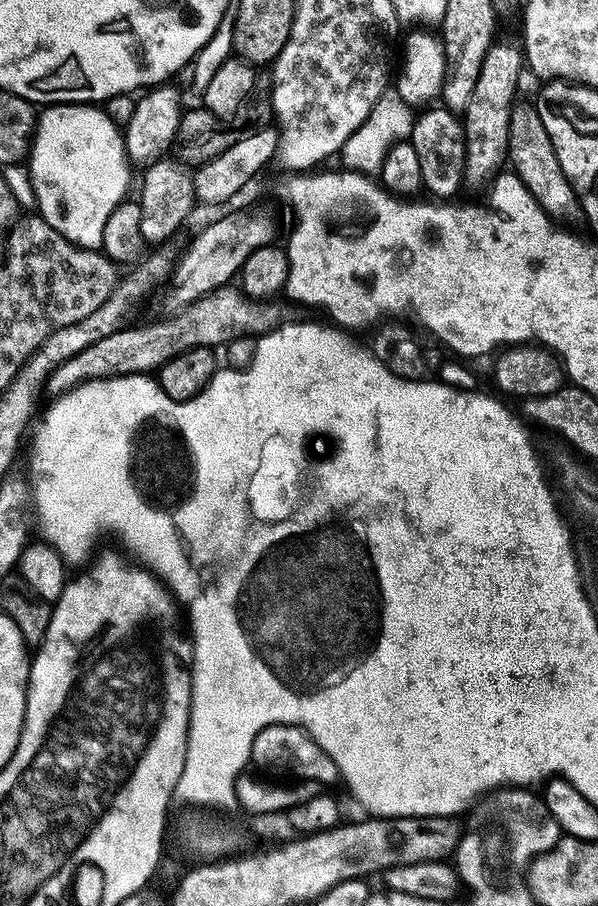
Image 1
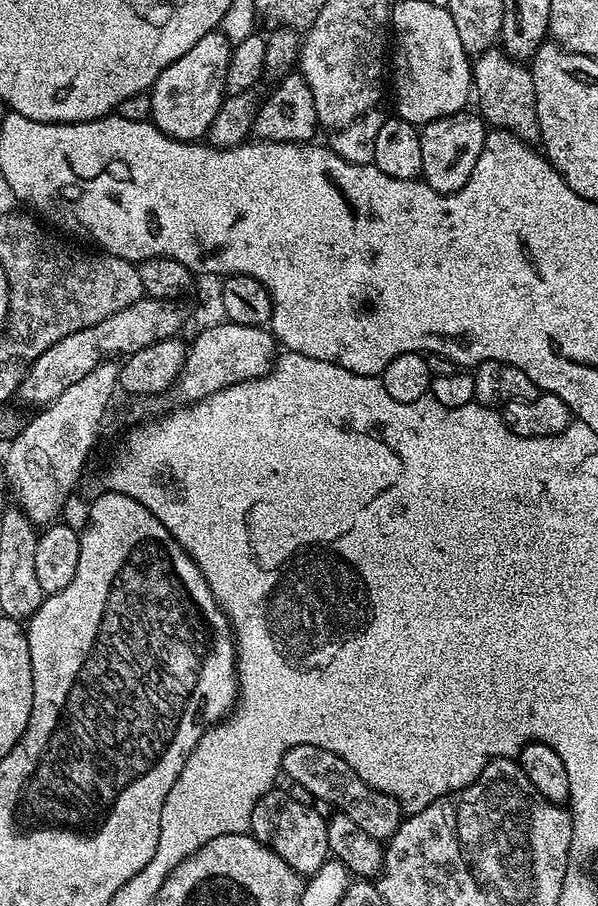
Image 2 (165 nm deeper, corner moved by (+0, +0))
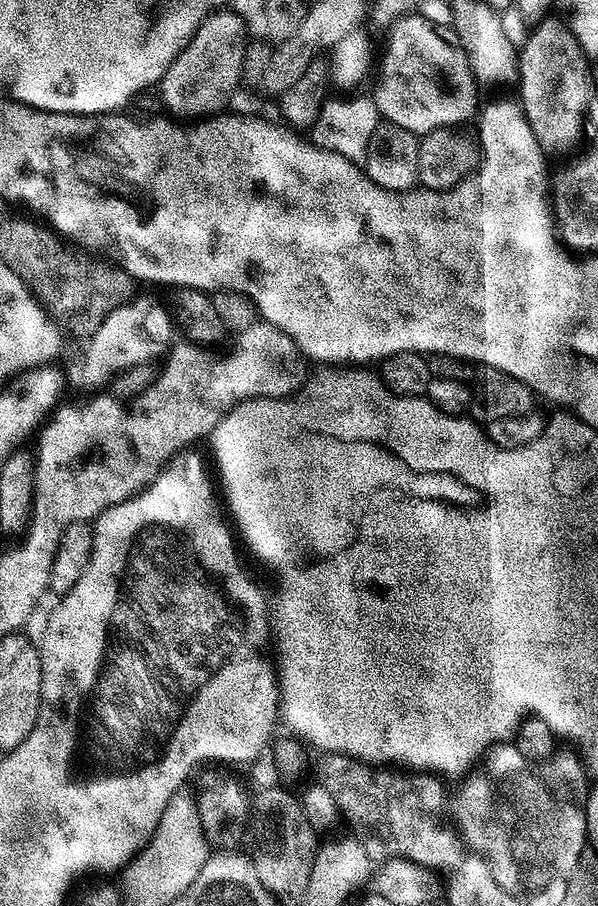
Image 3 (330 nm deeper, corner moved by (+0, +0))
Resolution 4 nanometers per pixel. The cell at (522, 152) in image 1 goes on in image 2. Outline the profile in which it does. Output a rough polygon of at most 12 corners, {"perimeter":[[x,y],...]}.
{"perimeter":[[490,47],[472,64],[493,129],[539,141],[534,78]]}

